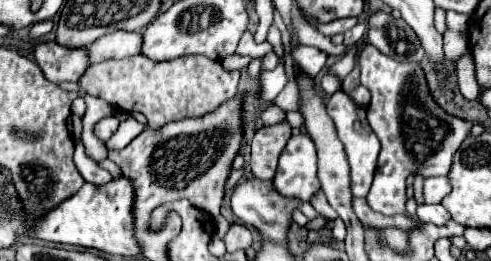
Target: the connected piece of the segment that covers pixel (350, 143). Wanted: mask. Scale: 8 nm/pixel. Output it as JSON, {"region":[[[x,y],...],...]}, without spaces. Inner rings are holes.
{"region":[[[338,91],[330,97],[328,105],[326,105],[326,111],[328,115],[332,117],[334,121],[334,127],[336,127],[336,135],[338,139],[342,141],[344,145],[344,153],[346,153],[346,159],[348,159],[348,165],[350,165],[350,189],[352,189],[352,195],[354,197],[366,197],[370,185],[372,185],[372,179],[374,179],[374,173],[376,173],[376,165],[378,165],[378,153],[380,153],[380,141],[378,137],[370,131],[368,127],[368,121],[366,121],[366,113],[362,109],[358,109],[348,97],[344,91]]]}

